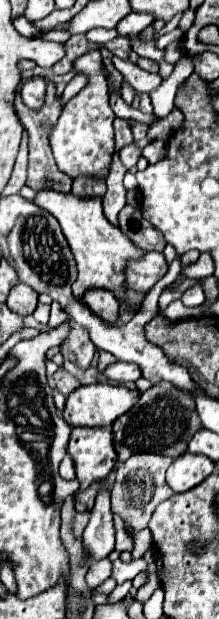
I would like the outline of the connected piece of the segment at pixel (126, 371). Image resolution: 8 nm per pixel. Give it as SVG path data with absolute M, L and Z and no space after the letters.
M115 362L115 364L109 364L107 370L103 372L103 376L107 380L113 380L113 382L135 382L137 378L141 378L141 370L137 368L137 364L127 364L127 362Z

